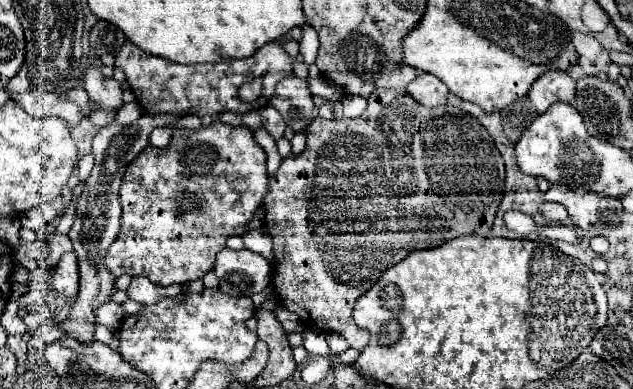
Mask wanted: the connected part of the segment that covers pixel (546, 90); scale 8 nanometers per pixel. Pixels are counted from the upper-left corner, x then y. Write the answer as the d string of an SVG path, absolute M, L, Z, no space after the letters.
M545 72L545 76L539 76L533 82L533 88L529 88L527 98L533 102L535 110L543 114L551 104L555 102L567 102L571 104L575 96L575 80L567 72Z

